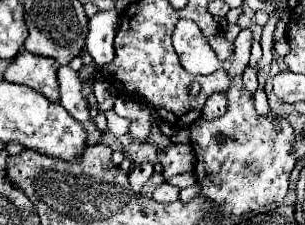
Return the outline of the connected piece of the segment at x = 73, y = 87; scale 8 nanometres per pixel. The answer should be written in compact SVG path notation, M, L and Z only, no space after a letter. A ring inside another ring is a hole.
M70 66L58 68L58 82L60 82L60 104L82 124L90 120L90 106L86 98L82 96L82 82L78 78L78 72L74 72Z

